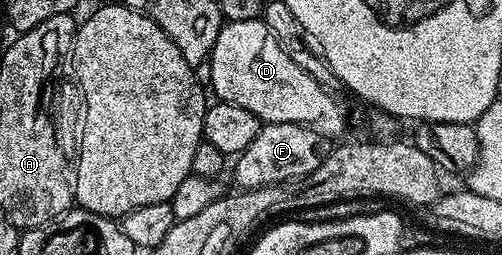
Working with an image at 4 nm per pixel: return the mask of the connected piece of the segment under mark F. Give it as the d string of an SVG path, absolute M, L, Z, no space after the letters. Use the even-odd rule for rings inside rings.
M263 124L256 138L252 138L252 142L248 142L248 146L239 152L233 161L232 172L234 168L237 187L242 190L263 188L292 178L300 178L304 174L312 174L312 170L316 170L316 166L320 166L320 162L326 157L328 148L322 144L325 144L324 137L312 130L309 124Z

